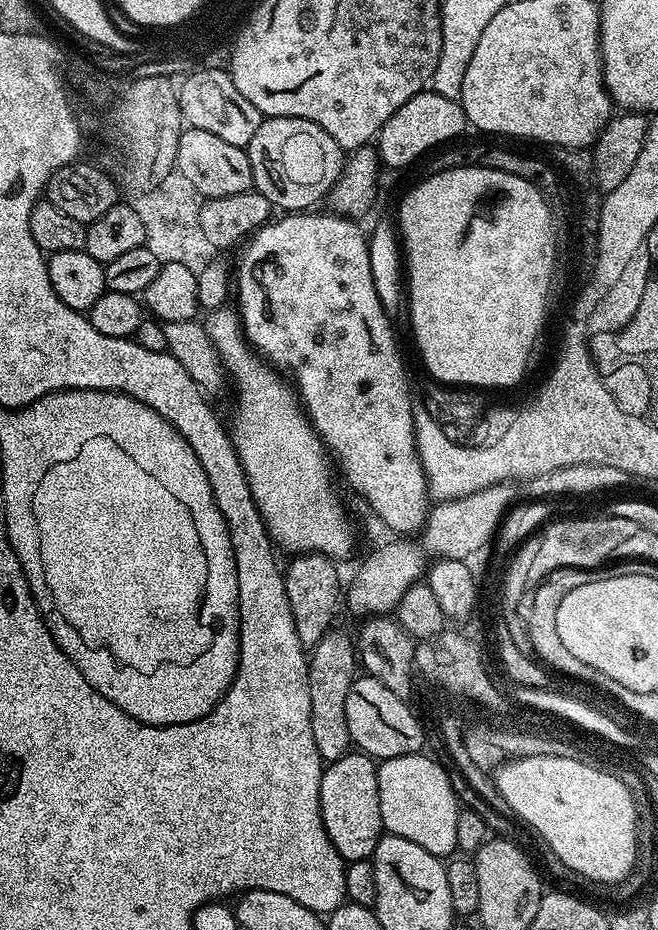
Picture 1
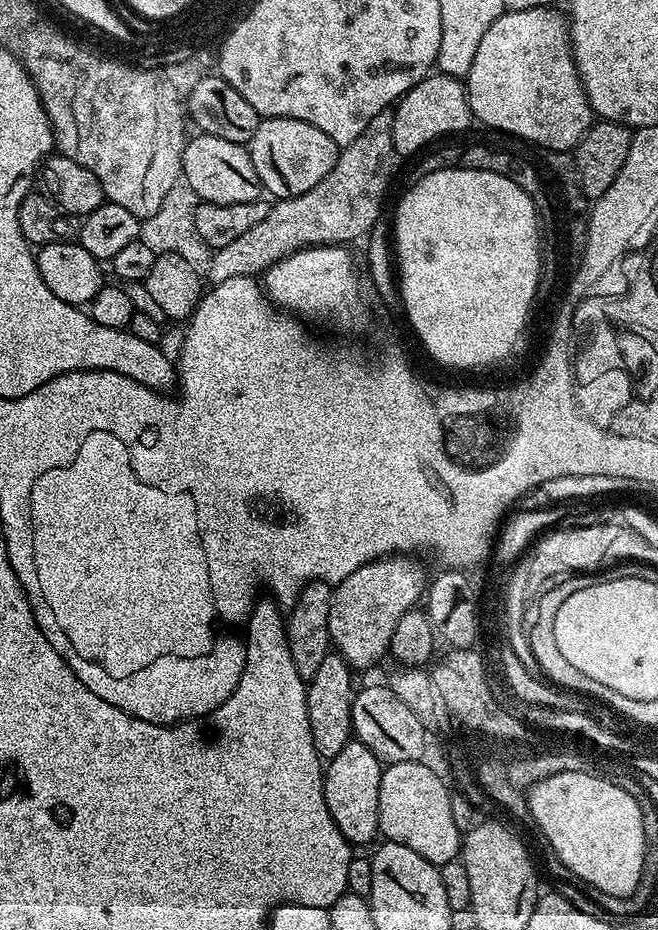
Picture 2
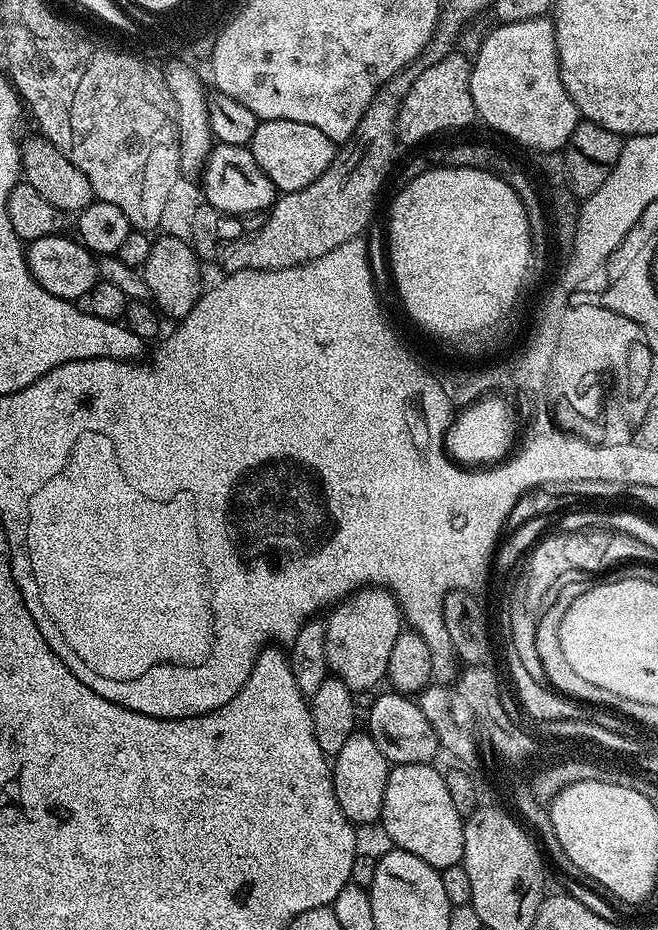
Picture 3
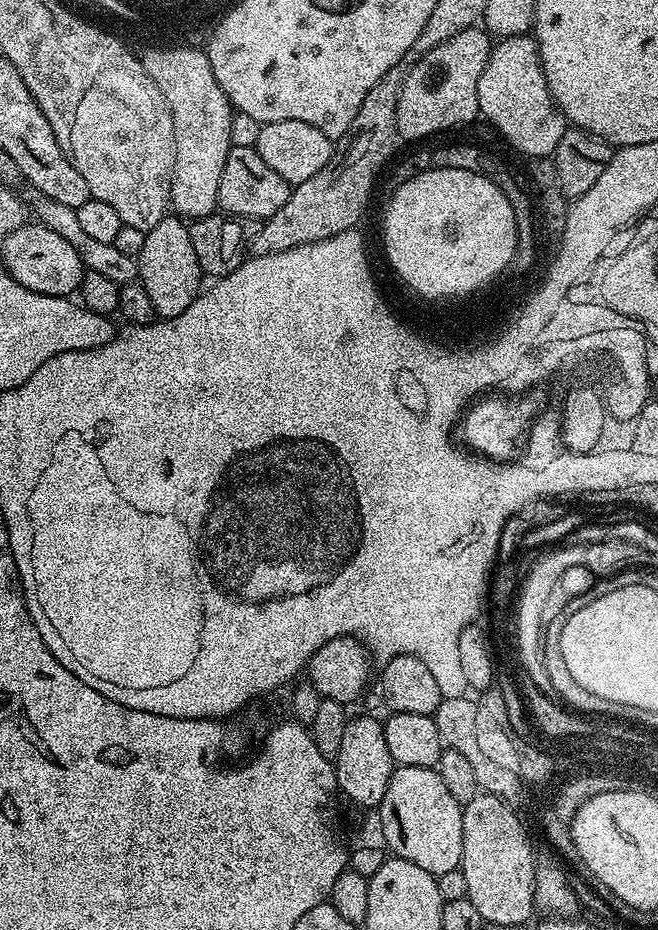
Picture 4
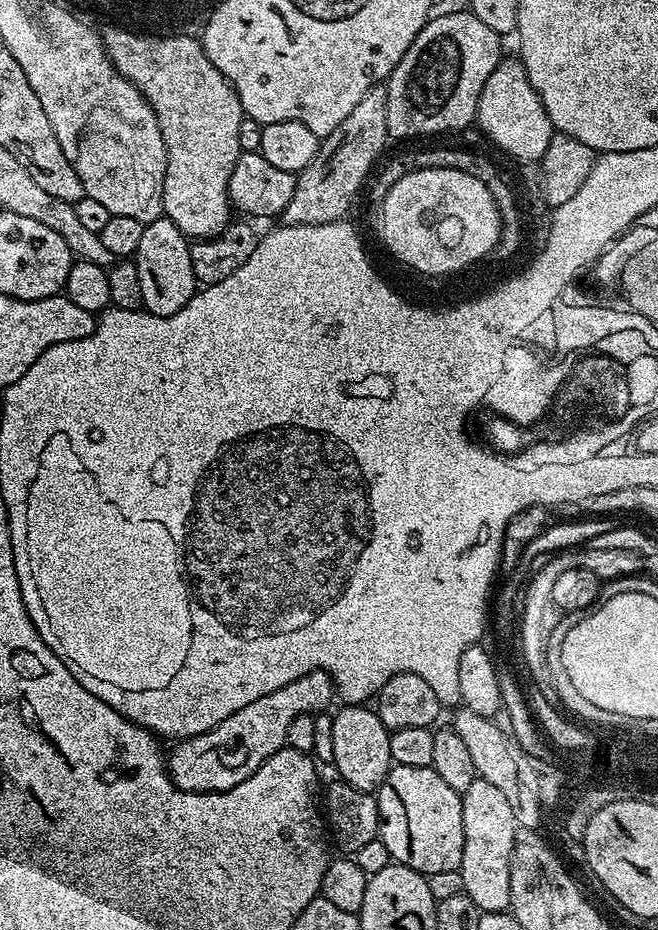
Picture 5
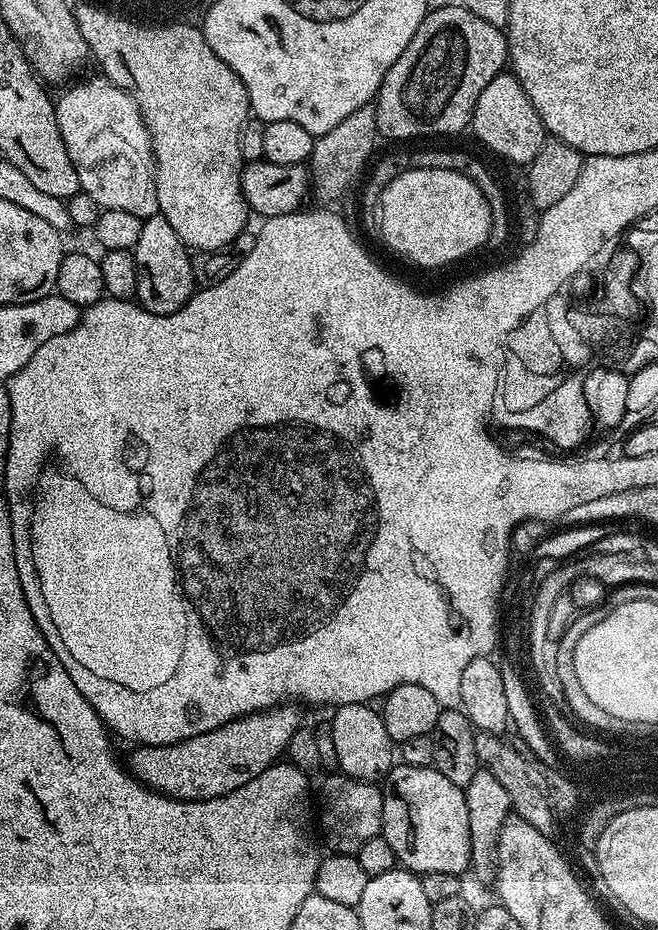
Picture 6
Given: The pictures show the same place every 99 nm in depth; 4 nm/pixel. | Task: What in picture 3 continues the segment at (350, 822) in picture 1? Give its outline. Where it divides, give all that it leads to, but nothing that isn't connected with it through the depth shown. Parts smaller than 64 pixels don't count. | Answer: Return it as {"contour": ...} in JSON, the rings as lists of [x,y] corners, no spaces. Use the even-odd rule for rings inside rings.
{"contour":[[[357,730],[346,738],[342,750],[331,761],[334,794],[338,798],[338,806],[347,820],[353,825],[376,824],[382,810],[382,798],[386,794],[386,782],[390,765],[382,750],[378,750],[378,742],[368,735],[367,731]]]}

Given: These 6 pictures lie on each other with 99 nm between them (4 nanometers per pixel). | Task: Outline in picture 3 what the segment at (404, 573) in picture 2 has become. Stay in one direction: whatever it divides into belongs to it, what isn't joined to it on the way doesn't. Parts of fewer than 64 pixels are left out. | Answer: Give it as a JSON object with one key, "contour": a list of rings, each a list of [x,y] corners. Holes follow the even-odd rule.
{"contour":[[[376,588],[361,590],[345,602],[335,605],[327,613],[324,629],[326,630],[324,645],[329,673],[335,679],[342,681],[353,694],[361,694],[360,692],[374,687],[379,680],[383,681],[387,677],[390,653],[393,651],[394,642],[397,642],[402,633],[402,613],[395,597],[390,592]]]}

